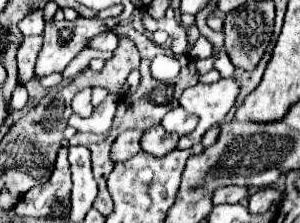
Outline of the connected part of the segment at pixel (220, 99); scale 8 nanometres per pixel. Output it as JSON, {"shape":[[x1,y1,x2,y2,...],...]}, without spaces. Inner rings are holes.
{"shape":[[220,79,218,83,212,85,200,83,196,87,186,89,180,97,180,105,186,111,196,111,200,123,194,129,194,133,180,137,178,149,190,149,192,145,200,143,202,135,210,127,222,123,226,113,232,109,238,93,240,93,240,83,236,79]]}

